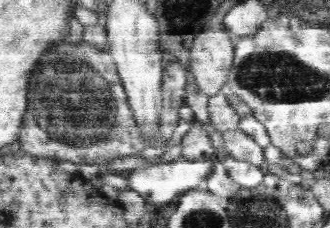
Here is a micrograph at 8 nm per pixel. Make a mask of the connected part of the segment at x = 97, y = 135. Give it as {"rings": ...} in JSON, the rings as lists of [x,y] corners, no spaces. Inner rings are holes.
{"rings":[[[70,40],[50,47],[42,61],[36,65],[28,85],[28,105],[24,111],[23,126],[17,140],[21,150],[33,157],[59,157],[74,163],[98,163],[108,165],[112,159],[132,157],[148,147],[164,147],[172,139],[172,133],[180,121],[178,109],[185,105],[188,71],[180,61],[172,61],[164,67],[161,83],[162,105],[156,135],[148,139],[143,127],[136,123],[128,103],[127,91],[117,73],[109,46],[96,49],[84,40],[74,45]],[[38,77],[38,79],[36,79]],[[92,145],[112,145],[100,153],[114,155],[82,155]]]}

